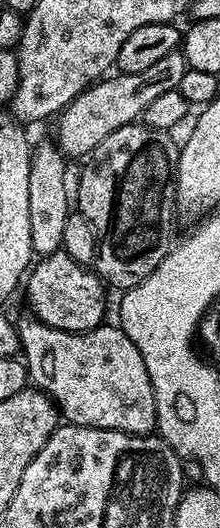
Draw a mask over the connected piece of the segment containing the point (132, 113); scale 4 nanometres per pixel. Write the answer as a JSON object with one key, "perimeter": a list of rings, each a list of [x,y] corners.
{"perimeter":[[[181,50],[160,58],[160,62],[148,66],[143,72],[123,72],[115,75],[115,80],[103,78],[81,92],[57,117],[58,138],[56,144],[66,158],[72,156],[89,157],[94,149],[116,130],[125,124],[135,123],[160,94],[178,91],[180,78],[184,78],[188,65]]]}

